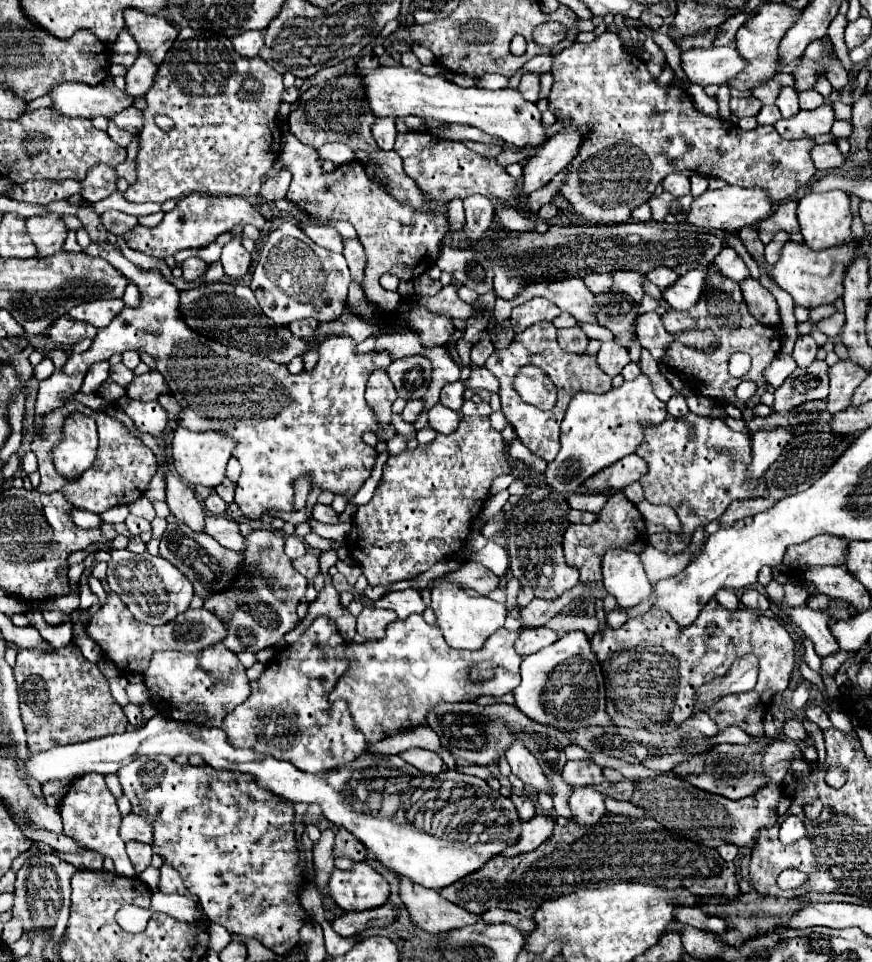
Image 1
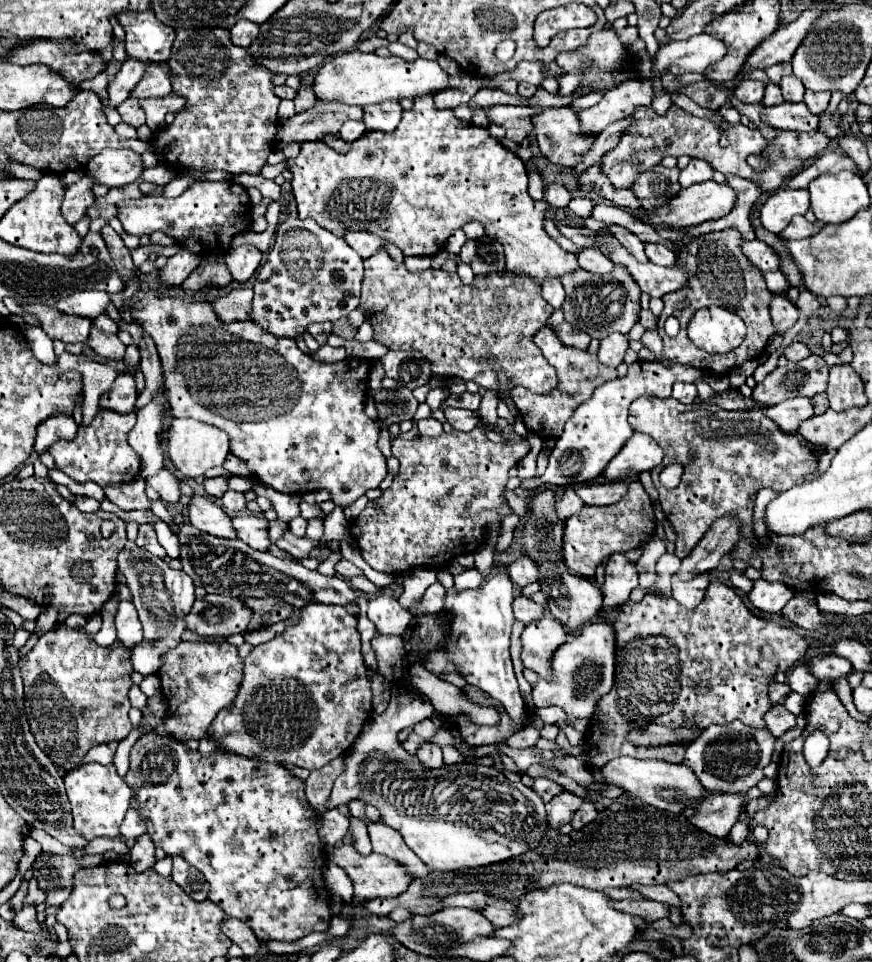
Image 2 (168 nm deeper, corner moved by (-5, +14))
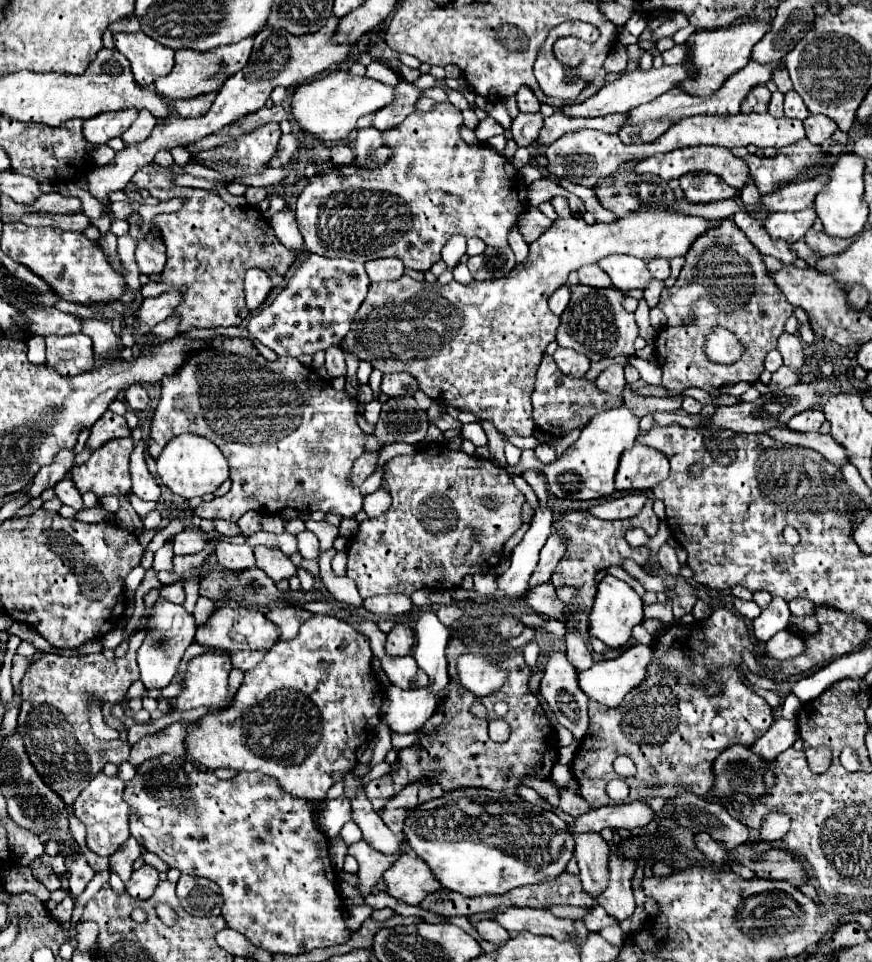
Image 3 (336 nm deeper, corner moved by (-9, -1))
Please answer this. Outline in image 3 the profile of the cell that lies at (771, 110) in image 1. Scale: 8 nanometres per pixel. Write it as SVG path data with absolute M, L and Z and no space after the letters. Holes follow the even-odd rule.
M775 91L771 101L769 101L769 113L773 117L783 117L783 93L781 91Z

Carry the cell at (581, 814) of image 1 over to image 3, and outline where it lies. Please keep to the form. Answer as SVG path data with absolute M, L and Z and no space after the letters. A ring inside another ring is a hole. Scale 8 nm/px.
M581 833L575 841L575 859L579 863L583 889L597 899L609 885L609 845L599 833Z

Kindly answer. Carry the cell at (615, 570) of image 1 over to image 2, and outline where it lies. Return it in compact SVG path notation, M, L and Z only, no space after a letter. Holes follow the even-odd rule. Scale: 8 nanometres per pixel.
M615 552L605 564L605 584L603 584L603 608L613 610L629 600L633 588L639 586L637 562L631 562L625 552Z

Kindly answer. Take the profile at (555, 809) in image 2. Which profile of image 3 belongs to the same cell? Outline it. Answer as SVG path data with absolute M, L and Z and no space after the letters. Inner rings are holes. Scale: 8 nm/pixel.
M645 801L617 803L605 805L599 809L591 809L589 813L577 817L575 825L569 827L571 835L587 833L587 831L603 831L603 829L637 829L651 823L655 811Z

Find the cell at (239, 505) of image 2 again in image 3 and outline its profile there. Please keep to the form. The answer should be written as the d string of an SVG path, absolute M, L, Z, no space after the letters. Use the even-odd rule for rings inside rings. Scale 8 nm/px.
M249 511L249 513L245 513L245 515L237 521L237 525L239 525L241 533L249 537L249 535L261 531L261 515L259 515L257 511Z

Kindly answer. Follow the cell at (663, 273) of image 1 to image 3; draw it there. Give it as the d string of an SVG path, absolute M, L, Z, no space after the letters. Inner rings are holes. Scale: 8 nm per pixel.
M651 259L651 261L647 263L647 267L649 267L653 279L665 281L665 279L669 277L669 261L667 261L667 259Z

